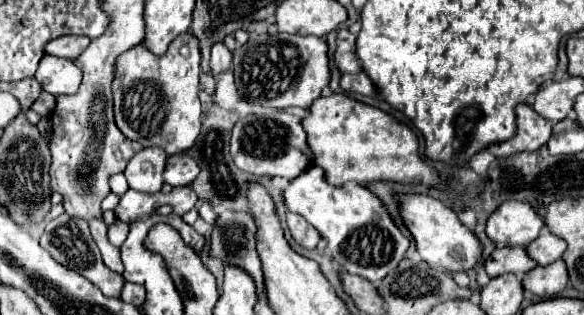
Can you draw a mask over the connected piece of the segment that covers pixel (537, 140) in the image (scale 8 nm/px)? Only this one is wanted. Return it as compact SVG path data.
M523 103L517 107L517 135L509 141L491 145L487 151L495 157L509 157L521 151L537 151L549 141L551 127L551 121L543 119L533 107Z

